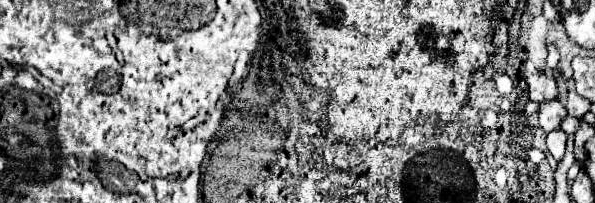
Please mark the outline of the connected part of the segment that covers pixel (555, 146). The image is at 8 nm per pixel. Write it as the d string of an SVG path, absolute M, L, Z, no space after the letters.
M561 129L551 131L547 135L547 149L549 149L549 153L553 155L555 161L561 161L563 155L565 155L565 141L567 141L567 135Z

